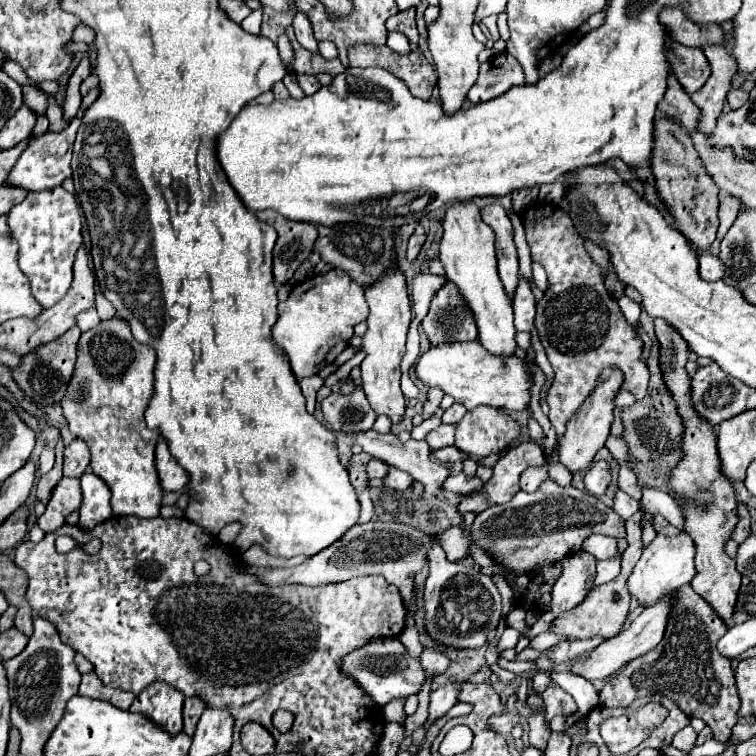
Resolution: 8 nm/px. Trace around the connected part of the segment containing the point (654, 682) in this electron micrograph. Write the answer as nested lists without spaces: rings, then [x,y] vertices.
[[[690,585],[676,589],[676,599],[664,639],[646,655],[632,659],[610,679],[600,691],[600,705],[626,709],[636,699],[658,693],[674,701],[688,717],[704,719],[714,739],[726,741],[736,725],[736,711],[740,707],[732,663],[716,651],[716,643],[728,631],[728,625]]]

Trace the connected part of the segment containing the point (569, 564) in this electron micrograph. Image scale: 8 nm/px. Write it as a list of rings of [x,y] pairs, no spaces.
[[[586,551],[572,553],[562,561],[562,573],[552,585],[550,613],[562,615],[576,609],[590,589],[596,577],[596,557],[586,555]]]

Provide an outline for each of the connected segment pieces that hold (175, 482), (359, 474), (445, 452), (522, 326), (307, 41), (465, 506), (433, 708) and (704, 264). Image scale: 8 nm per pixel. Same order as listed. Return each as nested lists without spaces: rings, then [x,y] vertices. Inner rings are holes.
[[[160,439],[156,447],[156,469],[164,491],[182,491],[188,485],[188,473],[176,463],[176,459],[172,459],[164,439]]]
[[[358,453],[358,455],[354,455],[352,457],[352,463],[350,463],[351,467],[348,465],[349,478],[354,485],[354,489],[356,489],[356,495],[358,495],[358,501],[360,501],[360,505],[362,505],[362,519],[360,519],[360,523],[366,523],[366,519],[368,519],[368,507],[366,507],[366,501],[368,501],[368,476],[366,473],[366,468],[364,465],[368,463],[368,459],[372,459],[368,453]]]
[[[452,445],[452,447],[444,447],[444,449],[438,449],[438,451],[432,451],[432,453],[436,453],[436,457],[438,457],[440,461],[446,461],[446,463],[464,461],[466,457],[470,457],[470,455],[464,455],[462,451],[456,451],[454,445]]]
[[[520,275],[516,291],[514,291],[514,325],[518,331],[532,333],[534,329],[534,293],[530,289],[530,283],[524,275]]]
[[[296,11],[294,13],[294,33],[296,33],[296,39],[302,47],[308,47],[308,51],[312,53],[318,53],[318,41],[314,39],[314,33],[312,33],[312,27],[310,27],[310,21],[308,17],[302,13],[302,11]]]
[[[470,495],[470,497],[466,497],[466,499],[464,499],[464,501],[458,505],[458,511],[460,511],[460,513],[466,513],[466,511],[480,513],[480,511],[484,511],[486,507],[488,507],[488,503],[486,503],[484,499]]]
[[[450,679],[442,687],[434,689],[430,693],[430,715],[428,715],[426,727],[430,723],[434,723],[434,719],[446,715],[456,705],[456,697],[458,697],[458,687],[456,687],[456,681],[454,679]]]
[[[702,253],[698,259],[700,259],[700,277],[702,279],[720,281],[724,277],[726,267],[724,267],[724,263],[718,257],[714,257],[710,253]]]

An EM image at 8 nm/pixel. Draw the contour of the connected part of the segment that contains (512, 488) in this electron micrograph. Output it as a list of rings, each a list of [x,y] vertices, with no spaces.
[[[534,441],[520,443],[512,447],[506,453],[506,457],[498,459],[498,463],[494,465],[492,479],[484,483],[484,491],[488,493],[488,497],[494,504],[505,504],[518,493],[520,473],[530,465],[544,465],[544,461],[546,461],[546,455],[542,447],[538,447],[538,443]]]

